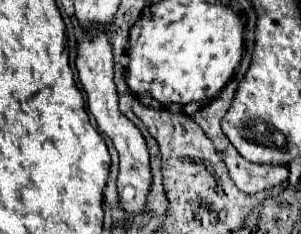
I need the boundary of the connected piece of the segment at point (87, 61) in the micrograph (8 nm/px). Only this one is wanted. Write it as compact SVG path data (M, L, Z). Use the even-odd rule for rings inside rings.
M88 33L82 35L82 41L78 43L78 77L82 81L82 87L88 95L88 109L96 119L98 129L110 137L114 143L118 155L120 155L120 173L118 173L118 197L120 207L126 211L126 215L142 215L146 213L148 205L148 189L152 181L150 173L150 159L148 159L148 147L140 133L140 129L118 109L118 91L114 85L114 61L112 61L112 45L104 33L98 33L94 37L88 37Z

